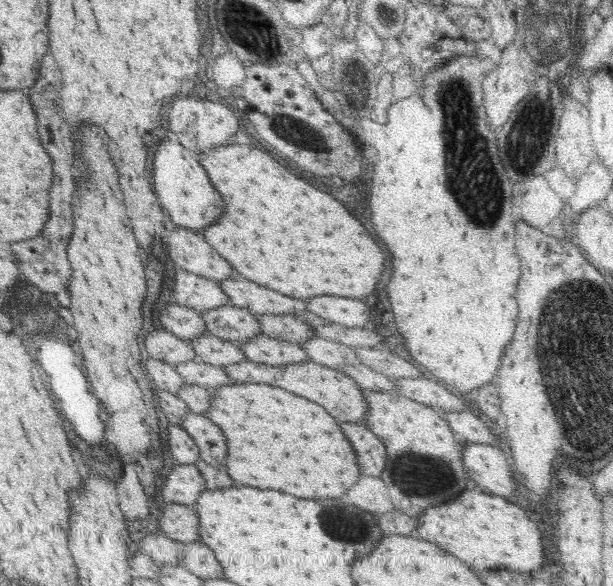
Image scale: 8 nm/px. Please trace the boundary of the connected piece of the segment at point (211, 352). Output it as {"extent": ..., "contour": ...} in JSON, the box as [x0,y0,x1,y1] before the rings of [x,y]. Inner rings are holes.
{"extent":[187,333,249,369],"contour":[[[211,333],[200,334],[187,343],[196,354],[197,364],[202,361],[213,364],[215,368],[229,369],[229,364],[235,364],[233,360],[241,360],[241,352],[243,358],[249,358],[249,352],[242,345],[214,337]]]}

